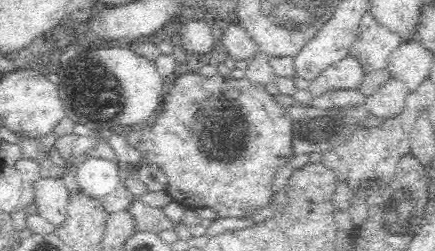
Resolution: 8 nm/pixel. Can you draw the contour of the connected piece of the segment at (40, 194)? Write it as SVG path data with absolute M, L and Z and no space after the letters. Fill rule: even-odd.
M40 179L34 183L35 201L39 213L55 226L61 226L68 217L70 194L61 179Z

